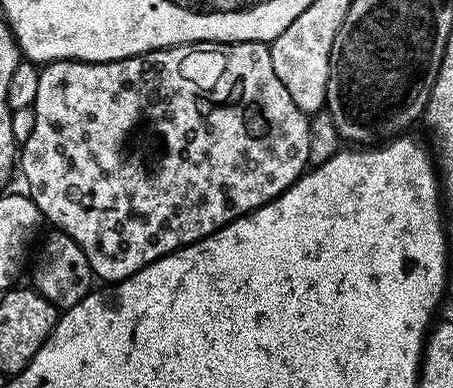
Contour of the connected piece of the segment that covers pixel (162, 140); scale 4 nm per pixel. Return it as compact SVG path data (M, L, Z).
M191 42L184 46L166 46L164 50L150 50L148 54L136 54L134 58L120 58L114 62L51 62L40 67L39 92L35 92L33 101L33 111L35 112L35 128L31 130L31 136L23 143L19 150L19 170L25 173L25 182L29 185L27 189L28 197L33 199L33 203L41 210L42 219L46 223L54 222L52 225L56 229L62 230L87 256L91 264L94 275L98 279L102 278L102 283L116 284L125 278L129 278L135 272L139 272L147 264L159 260L176 250L182 250L185 246L190 246L193 242L203 240L209 234L214 234L219 228L223 228L227 223L233 222L236 218L242 218L245 214L259 209L263 204L275 200L286 188L306 171L310 165L309 160L309 118L297 107L295 100L291 100L291 95L287 88L283 88L279 76L275 76L275 68L271 64L271 52L264 42Z

